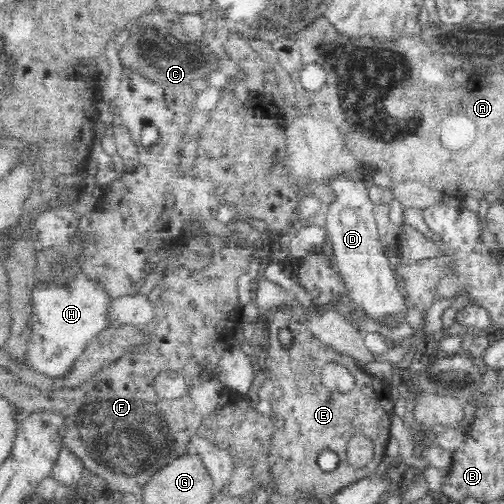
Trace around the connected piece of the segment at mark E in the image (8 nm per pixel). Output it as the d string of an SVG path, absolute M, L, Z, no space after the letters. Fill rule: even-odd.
M286 309L270 310L268 316L268 353L267 358L262 358L266 366L266 372L268 380L273 382L273 394L269 398L271 403L272 415L275 418L276 424L278 424L278 430L271 439L267 459L270 464L270 471L273 474L274 481L276 481L275 490L284 494L284 496L290 496L294 502L296 500L320 500L320 502L330 500L333 501L334 494L337 494L341 489L348 488L356 481L363 480L368 476L371 476L374 470L378 468L380 460L383 460L384 452L386 451L386 442L390 438L390 425L391 417L394 416L393 407L396 401L393 400L389 388L386 387L381 378L377 378L372 374L365 371L360 366L360 362L357 362L352 355L341 353L336 349L329 348L324 345L324 342L317 341L317 339L309 331L309 328L300 323L294 314L291 314ZM280 328L289 328L292 332L292 344L290 346L284 346L280 342ZM333 363L337 363L340 366L346 366L354 377L354 386L346 392L340 392L339 390L331 391L322 384L321 370L324 370L324 366L332 366ZM360 433L370 437L370 439L376 442L376 458L374 462L370 462L366 468L362 470L354 470L346 464L346 438L348 436L356 435L354 444L360 444ZM324 450L330 450L334 454L338 454L338 468L334 470L326 471L318 465L318 456L320 452Z

